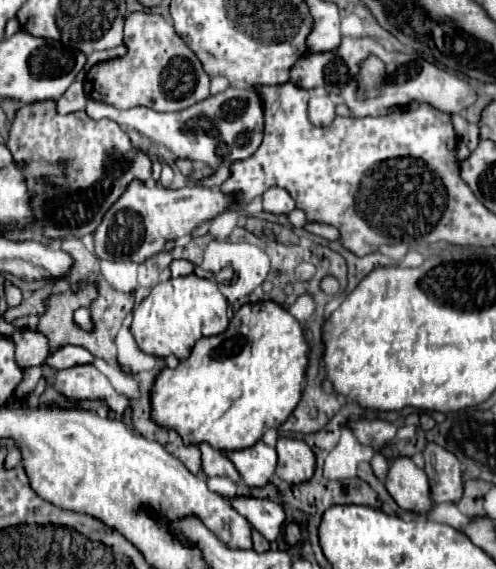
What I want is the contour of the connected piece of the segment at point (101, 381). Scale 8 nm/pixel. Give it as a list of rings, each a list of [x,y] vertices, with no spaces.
[[[73,366],[59,370],[55,376],[55,390],[73,401],[105,400],[119,416],[129,408],[129,398],[115,392],[111,382],[95,370],[95,366]]]

